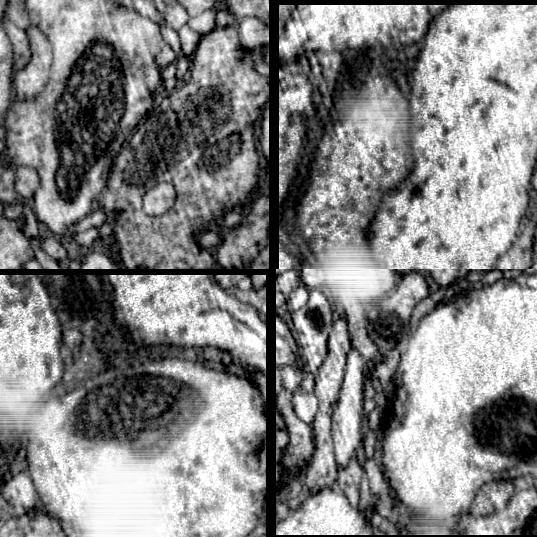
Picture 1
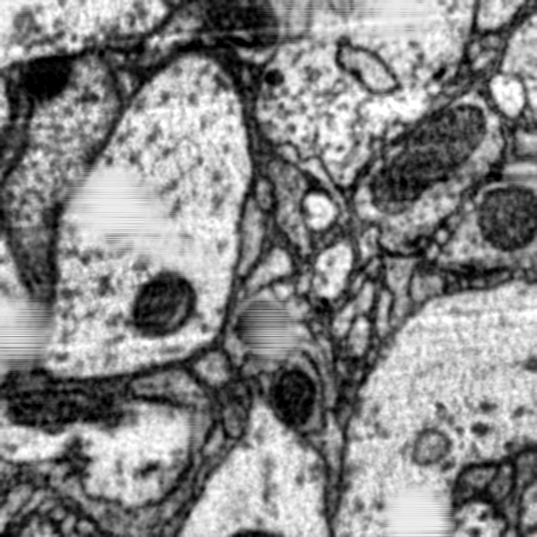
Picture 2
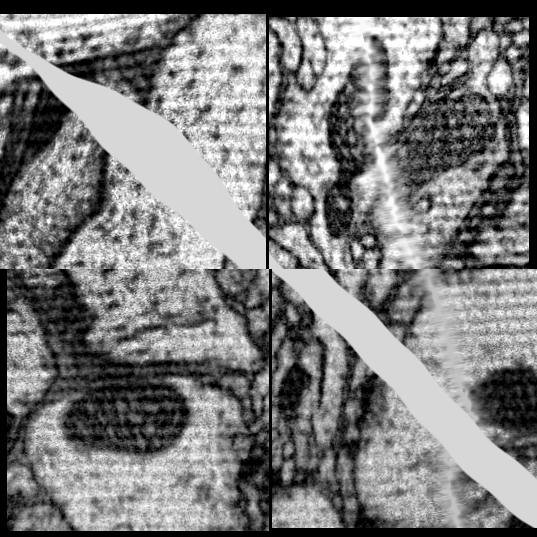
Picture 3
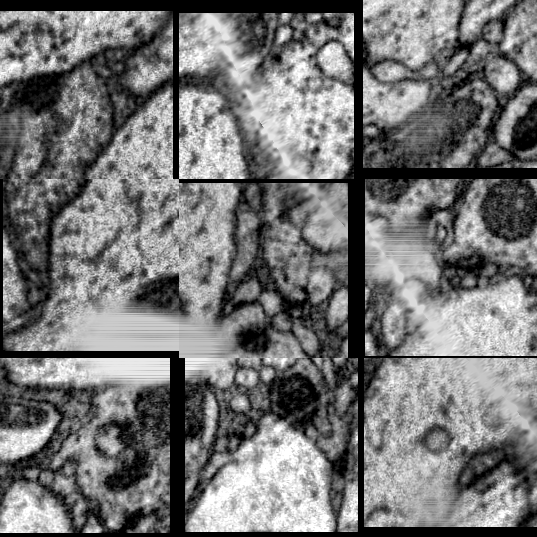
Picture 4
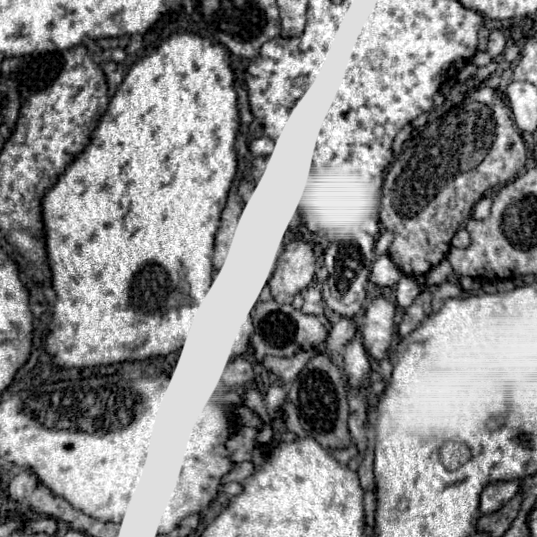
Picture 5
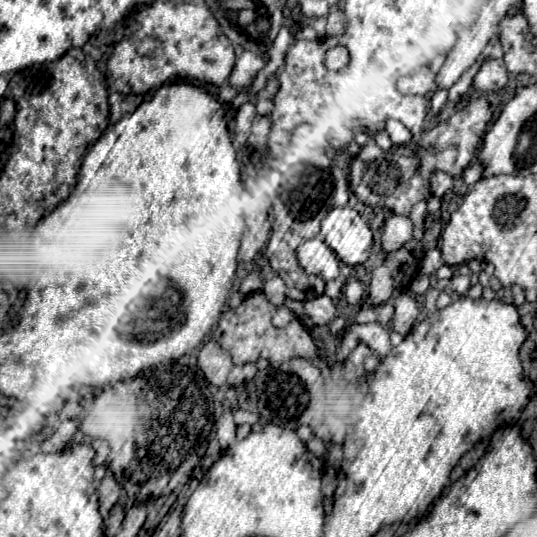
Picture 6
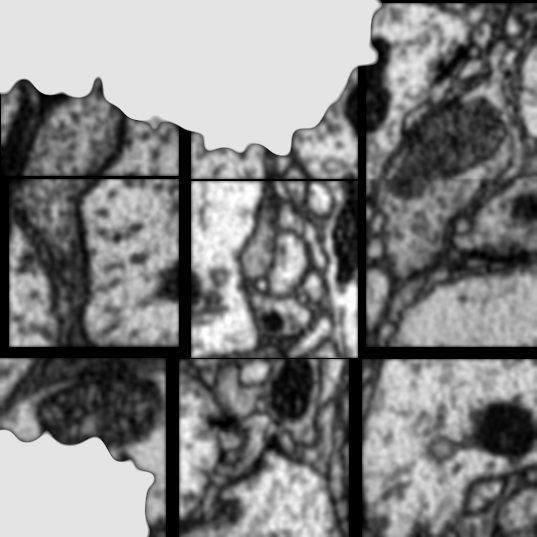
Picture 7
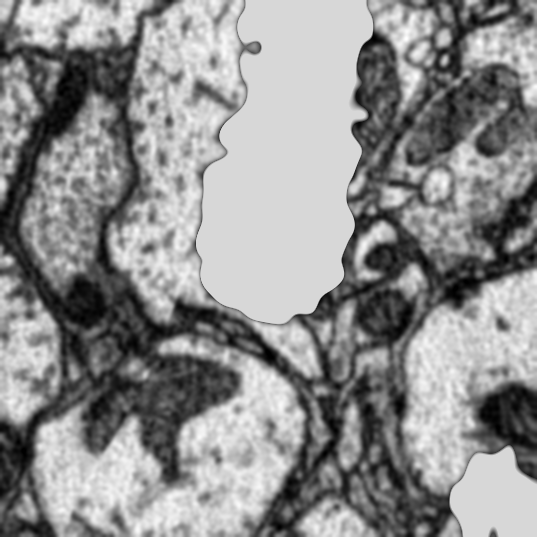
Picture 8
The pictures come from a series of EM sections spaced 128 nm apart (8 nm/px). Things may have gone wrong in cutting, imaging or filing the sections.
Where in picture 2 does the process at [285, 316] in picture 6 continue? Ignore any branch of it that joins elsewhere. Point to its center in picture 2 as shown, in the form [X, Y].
[298, 308]

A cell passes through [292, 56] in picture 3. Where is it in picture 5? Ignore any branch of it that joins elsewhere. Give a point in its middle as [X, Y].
[240, 11]

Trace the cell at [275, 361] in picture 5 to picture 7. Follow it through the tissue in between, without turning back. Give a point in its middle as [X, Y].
[320, 330]

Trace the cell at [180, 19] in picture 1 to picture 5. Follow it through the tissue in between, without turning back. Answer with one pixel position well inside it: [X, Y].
[497, 41]

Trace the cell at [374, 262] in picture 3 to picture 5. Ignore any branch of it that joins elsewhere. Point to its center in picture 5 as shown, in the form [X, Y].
[384, 273]

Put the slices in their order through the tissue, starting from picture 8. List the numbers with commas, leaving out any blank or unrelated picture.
8, 1, 3, 7, 5, 2, 4, 6

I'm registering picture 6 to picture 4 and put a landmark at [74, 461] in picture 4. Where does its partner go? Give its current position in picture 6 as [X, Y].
[84, 455]

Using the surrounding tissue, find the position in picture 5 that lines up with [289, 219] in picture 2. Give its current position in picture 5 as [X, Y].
[308, 227]

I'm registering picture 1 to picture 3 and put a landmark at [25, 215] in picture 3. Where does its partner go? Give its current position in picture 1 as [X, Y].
[332, 171]

